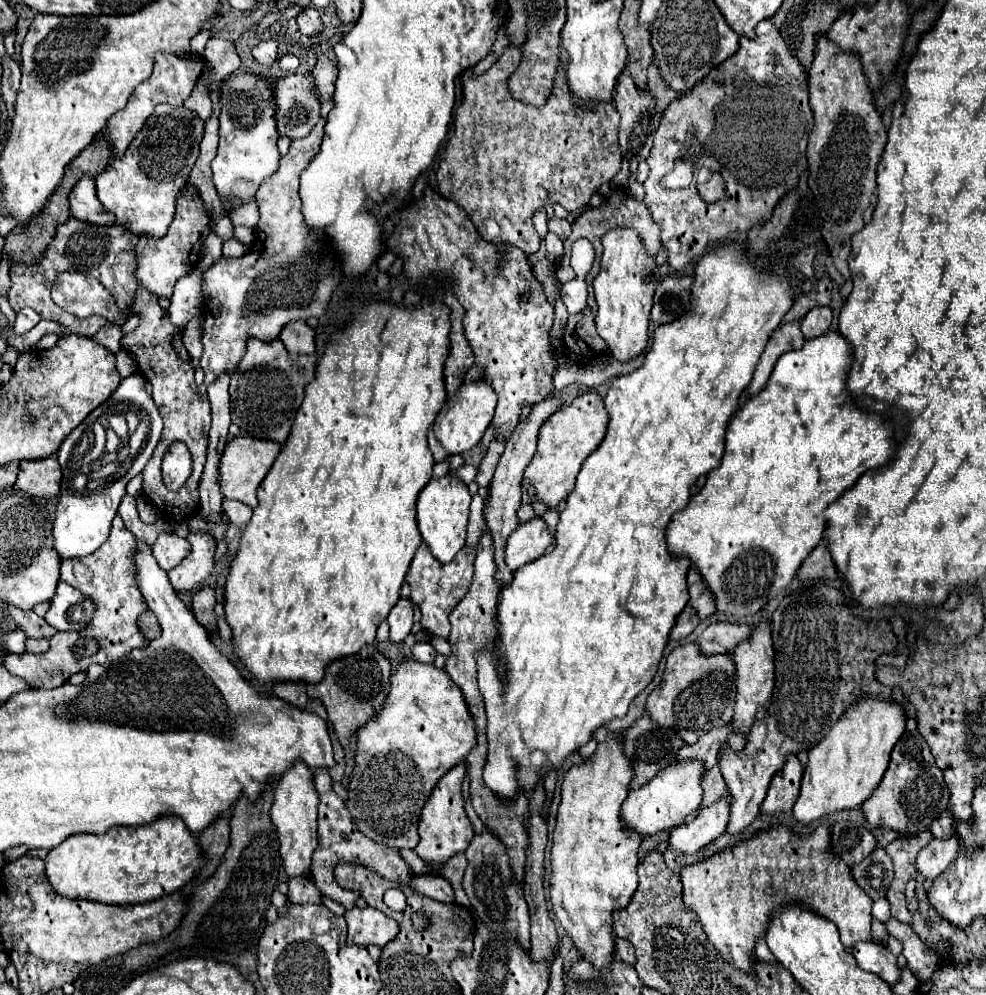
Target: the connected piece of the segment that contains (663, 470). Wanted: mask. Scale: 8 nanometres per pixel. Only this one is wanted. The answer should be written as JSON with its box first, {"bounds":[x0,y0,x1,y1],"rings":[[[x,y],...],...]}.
{"bounds":[476,244,796,802],"rings":[[[732,244],[732,246],[722,246],[720,250],[708,252],[700,258],[700,262],[694,268],[690,312],[684,314],[676,322],[658,326],[654,330],[654,342],[646,352],[644,364],[638,370],[612,380],[608,394],[604,398],[604,406],[606,406],[606,412],[610,416],[608,432],[606,432],[604,442],[584,460],[582,470],[578,472],[578,478],[576,478],[576,488],[568,496],[568,506],[560,512],[560,522],[558,522],[558,528],[556,528],[556,548],[550,554],[544,554],[538,560],[518,568],[512,584],[502,588],[500,600],[496,604],[496,624],[498,624],[496,626],[496,630],[498,630],[496,640],[494,640],[492,648],[480,650],[478,656],[476,656],[478,658],[476,660],[476,664],[478,664],[478,688],[484,696],[486,714],[488,714],[488,758],[486,758],[486,766],[484,766],[484,784],[488,784],[488,788],[492,788],[492,792],[496,792],[496,796],[500,796],[500,800],[514,802],[518,792],[524,792],[526,796],[530,796],[532,788],[536,788],[536,784],[548,772],[552,772],[552,770],[558,772],[570,754],[574,754],[580,746],[588,744],[588,740],[592,740],[594,732],[600,726],[604,726],[606,722],[624,718],[630,702],[652,682],[652,678],[658,670],[660,658],[664,654],[668,634],[670,634],[670,630],[676,622],[676,616],[688,604],[686,572],[688,572],[690,562],[686,558],[676,560],[676,558],[668,556],[666,538],[664,538],[666,524],[670,522],[672,514],[676,514],[678,510],[682,510],[688,504],[690,486],[696,482],[696,478],[700,474],[708,474],[710,470],[714,470],[720,464],[720,458],[722,458],[722,452],[724,452],[724,434],[726,434],[728,420],[730,420],[732,412],[738,410],[738,398],[740,398],[742,390],[750,384],[754,368],[758,364],[758,358],[760,358],[770,334],[778,328],[782,316],[790,310],[794,296],[796,296],[796,290],[790,288],[790,284],[786,280],[786,272],[782,276],[778,276],[778,274],[768,274],[768,272],[758,270],[756,266],[752,266],[748,262],[744,248]]]}

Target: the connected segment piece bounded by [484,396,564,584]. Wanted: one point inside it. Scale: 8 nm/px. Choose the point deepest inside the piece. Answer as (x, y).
(500, 511)

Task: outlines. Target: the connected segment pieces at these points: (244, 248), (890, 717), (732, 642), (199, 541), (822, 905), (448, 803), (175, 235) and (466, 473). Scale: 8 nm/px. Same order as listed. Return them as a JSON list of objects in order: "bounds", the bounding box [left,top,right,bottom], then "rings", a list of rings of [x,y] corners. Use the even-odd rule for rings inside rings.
[{"bounds":[222,238,250,256],"rings":[[[230,238],[222,246],[222,254],[224,256],[244,256],[244,252],[248,252],[248,248],[250,248],[248,244],[240,244],[240,240]]]},{"bounds":[794,698,906,824],"rings":[[[870,698],[870,700],[860,700],[860,704],[856,704],[854,708],[848,708],[848,712],[844,712],[844,716],[832,726],[828,736],[808,752],[810,760],[804,768],[800,796],[794,804],[794,818],[800,824],[812,824],[826,814],[860,808],[864,800],[868,800],[868,796],[872,796],[872,792],[878,788],[888,768],[892,746],[902,736],[904,726],[906,726],[906,716],[902,706],[896,702],[880,702],[876,698]]]},{"bounds":[698,622,752,656],"rings":[[[714,622],[698,638],[698,646],[704,656],[732,654],[734,648],[752,634],[752,628],[744,622]]]},{"bounds":[168,534,214,594],"rings":[[[190,534],[188,542],[192,544],[190,554],[168,572],[170,584],[178,594],[194,592],[214,570],[214,538],[208,534]]]},{"bounds":[680,826,872,976],"rings":[[[818,826],[808,838],[798,838],[790,834],[786,828],[772,828],[766,830],[746,842],[736,844],[734,848],[724,850],[722,854],[716,854],[712,858],[706,858],[702,862],[684,866],[680,880],[684,884],[684,904],[696,912],[698,920],[704,926],[704,932],[708,936],[708,942],[718,948],[720,956],[728,960],[734,968],[752,974],[754,976],[754,948],[760,936],[766,936],[766,928],[772,920],[772,912],[784,904],[800,904],[808,906],[818,916],[834,922],[840,932],[840,940],[846,950],[852,950],[858,942],[870,942],[870,908],[872,900],[870,896],[856,886],[852,880],[850,868],[832,856],[828,856],[828,844],[830,844],[830,830],[828,826]]]},{"bounds":[416,764,474,866],"rings":[[[458,764],[454,766],[450,772],[446,772],[438,784],[434,786],[428,802],[422,808],[420,820],[418,820],[418,834],[420,834],[420,842],[416,846],[416,854],[426,860],[432,862],[436,866],[440,866],[442,862],[446,862],[450,856],[454,856],[456,852],[464,852],[468,842],[474,836],[472,824],[464,812],[464,800],[460,794],[462,788],[462,780],[466,776],[466,764]]]},{"bounds":[136,198,210,298],"rings":[[[178,198],[176,200],[176,214],[174,220],[166,232],[164,238],[160,240],[146,240],[144,236],[136,244],[136,280],[142,288],[152,292],[158,298],[170,298],[172,288],[178,278],[186,276],[196,268],[196,262],[200,260],[200,246],[210,234],[210,218],[204,210],[202,200],[188,200],[188,198]]]},{"bounds":[450,464,476,484],"rings":[[[464,464],[464,466],[460,466],[458,470],[454,470],[454,472],[450,472],[454,478],[458,478],[458,480],[462,480],[462,482],[466,482],[466,484],[470,484],[472,480],[474,480],[474,476],[476,476],[476,468],[474,466],[468,466],[468,464]]]}]

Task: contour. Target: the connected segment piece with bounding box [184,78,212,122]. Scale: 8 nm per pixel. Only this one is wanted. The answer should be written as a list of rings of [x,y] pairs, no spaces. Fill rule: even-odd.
[[[202,78],[198,80],[198,84],[192,90],[190,98],[184,102],[184,108],[190,110],[196,118],[200,118],[204,122],[210,118],[210,114],[212,114],[212,102],[210,102],[210,96],[208,96],[204,84],[202,84]]]

